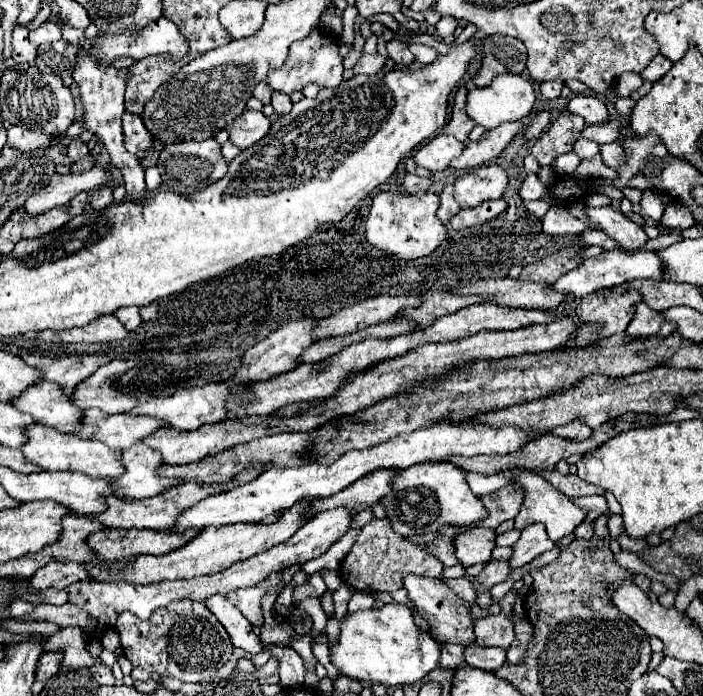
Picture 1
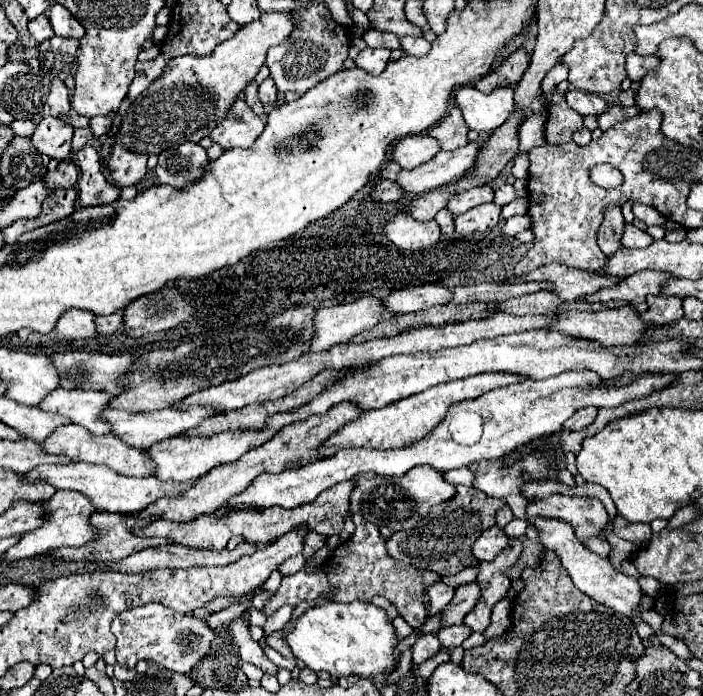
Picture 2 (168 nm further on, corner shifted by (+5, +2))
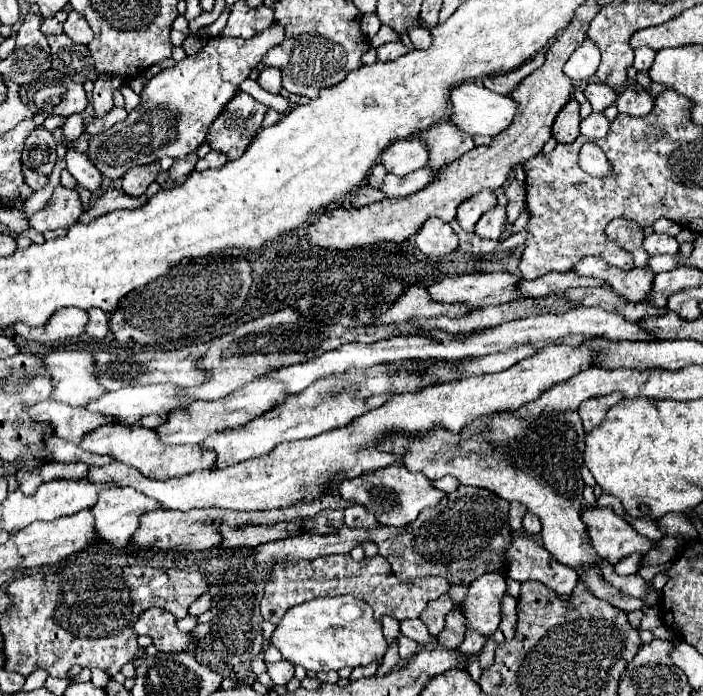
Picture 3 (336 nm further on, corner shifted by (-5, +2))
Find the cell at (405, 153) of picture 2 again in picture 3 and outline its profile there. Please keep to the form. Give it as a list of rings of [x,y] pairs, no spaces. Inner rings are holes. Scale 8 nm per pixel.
[[[406,138],[406,140],[396,140],[392,146],[388,146],[382,156],[380,162],[384,164],[384,168],[392,174],[398,176],[406,176],[422,166],[428,164],[428,146],[418,138]]]

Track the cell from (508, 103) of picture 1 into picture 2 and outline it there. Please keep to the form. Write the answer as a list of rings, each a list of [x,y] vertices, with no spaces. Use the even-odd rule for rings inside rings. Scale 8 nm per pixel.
[[[474,86],[456,88],[456,106],[462,110],[462,116],[470,130],[480,134],[490,134],[498,126],[502,126],[508,116],[514,112],[514,90],[496,88],[490,94],[476,90]]]

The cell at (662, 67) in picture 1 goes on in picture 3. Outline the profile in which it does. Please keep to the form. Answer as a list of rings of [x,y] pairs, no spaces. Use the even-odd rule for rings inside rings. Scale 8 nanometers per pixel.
[[[638,48],[638,50],[636,50],[634,68],[636,68],[638,72],[646,72],[646,70],[650,70],[652,62],[654,62],[654,50],[650,50],[650,48]]]

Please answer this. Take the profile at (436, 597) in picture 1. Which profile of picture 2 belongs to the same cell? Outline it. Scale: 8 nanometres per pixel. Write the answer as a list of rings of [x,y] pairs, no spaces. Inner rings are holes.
[[[466,624],[460,626],[450,626],[450,628],[442,628],[438,632],[438,640],[444,648],[456,648],[462,646],[462,642],[472,634],[472,630]]]

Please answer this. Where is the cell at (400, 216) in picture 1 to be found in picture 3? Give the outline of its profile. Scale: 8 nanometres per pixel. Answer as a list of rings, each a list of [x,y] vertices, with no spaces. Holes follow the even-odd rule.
[[[428,218],[416,234],[416,246],[426,256],[440,258],[450,254],[458,246],[458,236],[446,222],[438,218]]]

